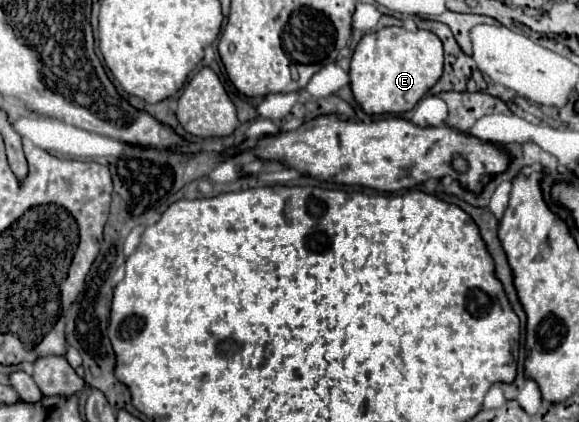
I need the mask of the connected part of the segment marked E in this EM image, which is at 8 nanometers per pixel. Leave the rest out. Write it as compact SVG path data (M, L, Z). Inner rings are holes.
M384 27L364 35L356 45L350 63L350 87L368 115L406 113L434 87L442 75L442 65L442 41L432 31Z

